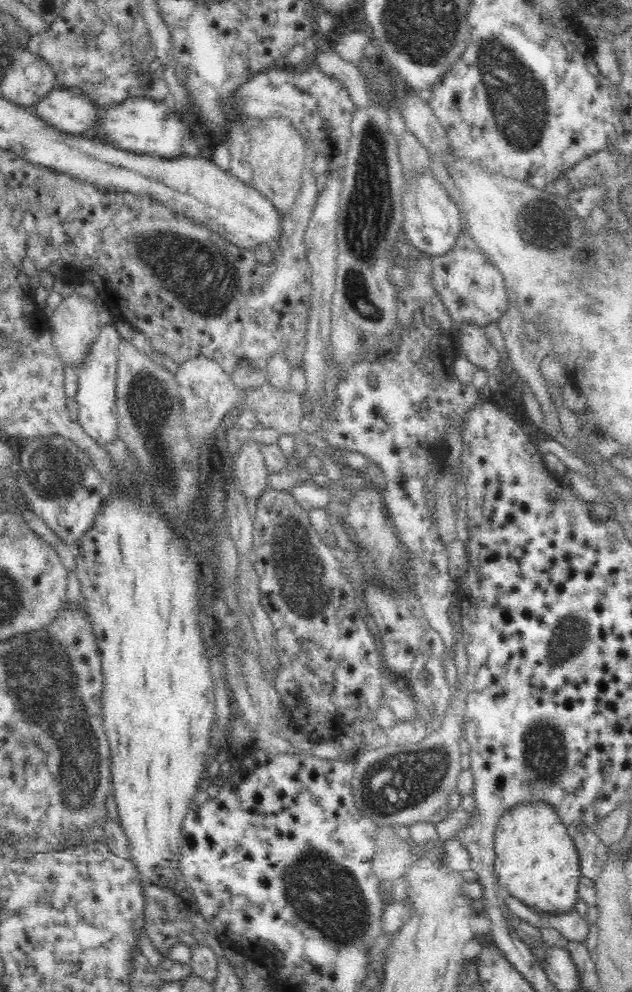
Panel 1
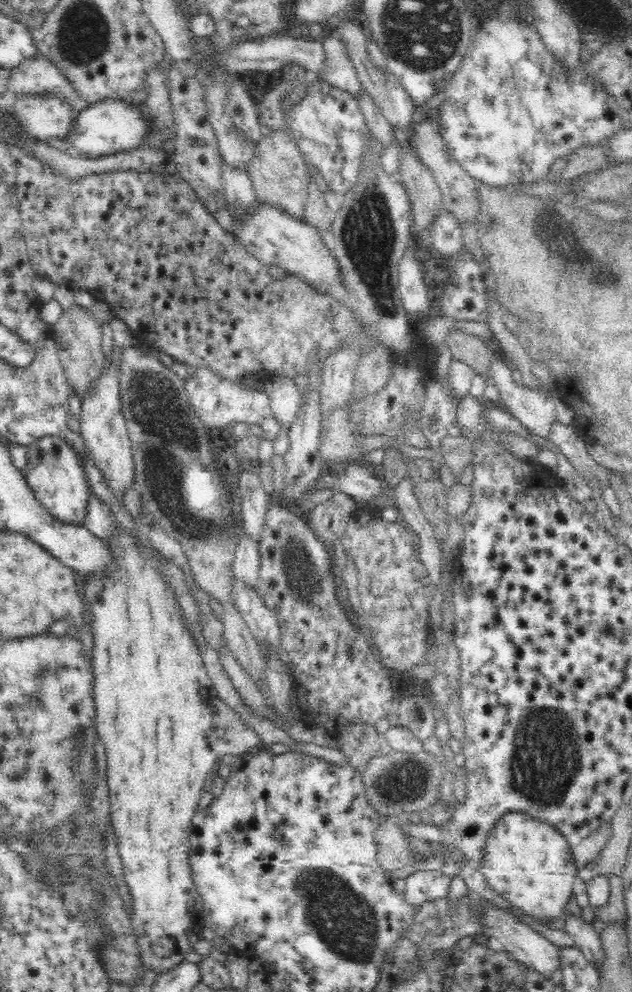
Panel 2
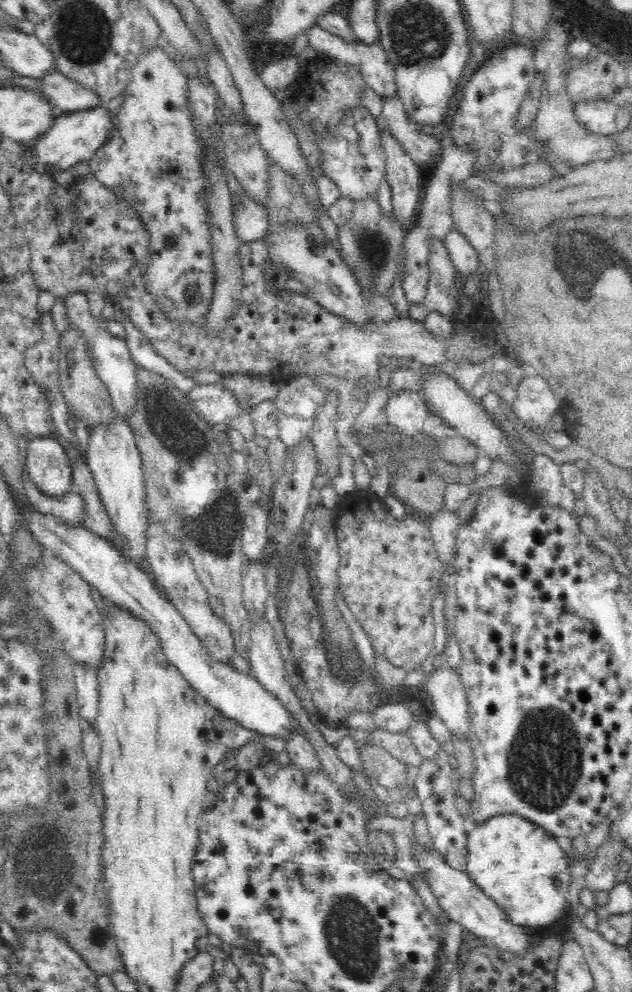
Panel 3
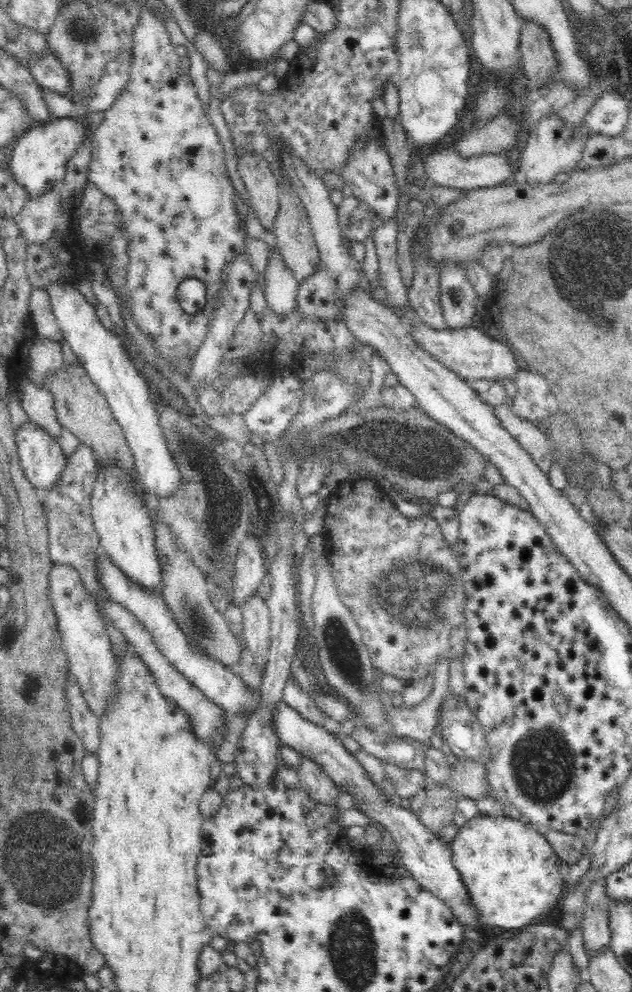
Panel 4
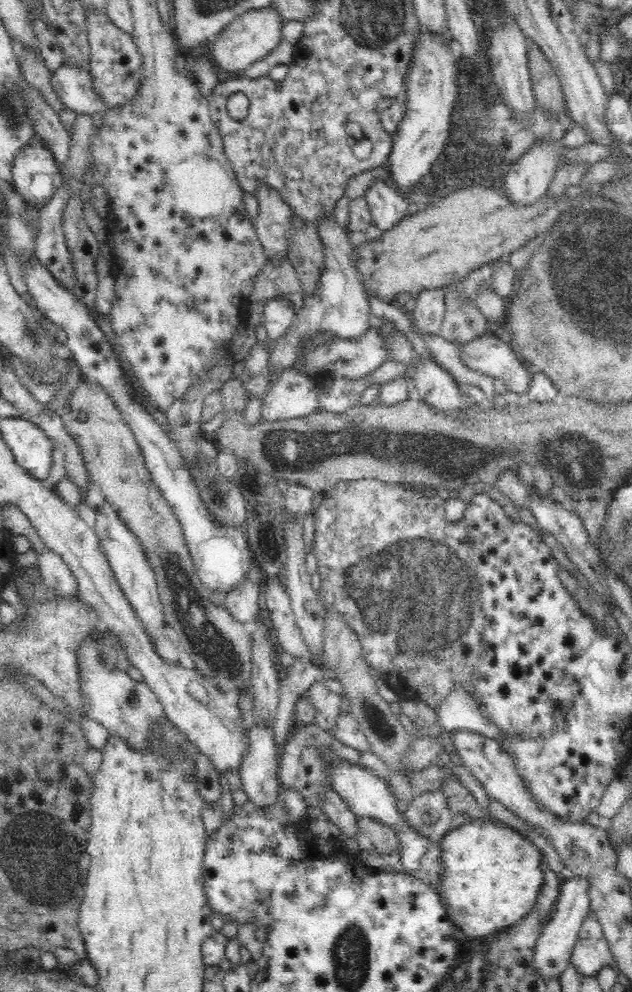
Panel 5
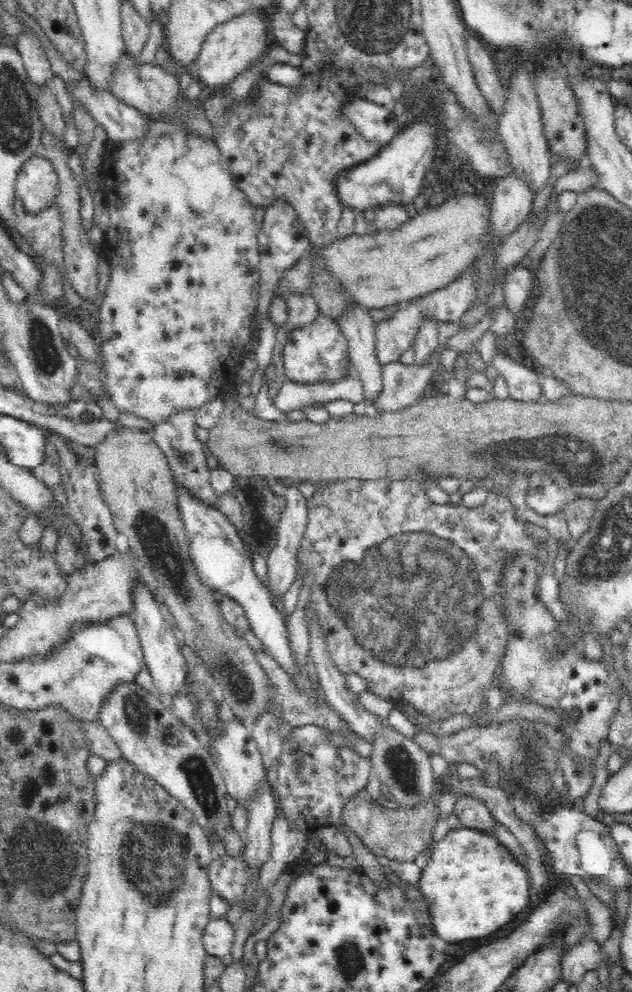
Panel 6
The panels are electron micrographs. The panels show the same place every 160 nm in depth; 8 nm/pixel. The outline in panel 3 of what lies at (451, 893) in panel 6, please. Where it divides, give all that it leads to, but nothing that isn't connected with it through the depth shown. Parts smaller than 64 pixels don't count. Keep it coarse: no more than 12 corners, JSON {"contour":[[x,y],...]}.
{"contour":[[518,814],[469,836],[470,878],[520,927],[567,910],[570,856]]}

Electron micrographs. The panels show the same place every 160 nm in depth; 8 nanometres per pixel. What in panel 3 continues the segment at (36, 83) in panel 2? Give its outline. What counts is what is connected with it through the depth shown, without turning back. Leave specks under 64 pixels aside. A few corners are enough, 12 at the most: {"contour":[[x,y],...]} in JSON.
{"contour":[[55,67],[40,76],[41,94],[59,113],[86,110],[96,94]]}

